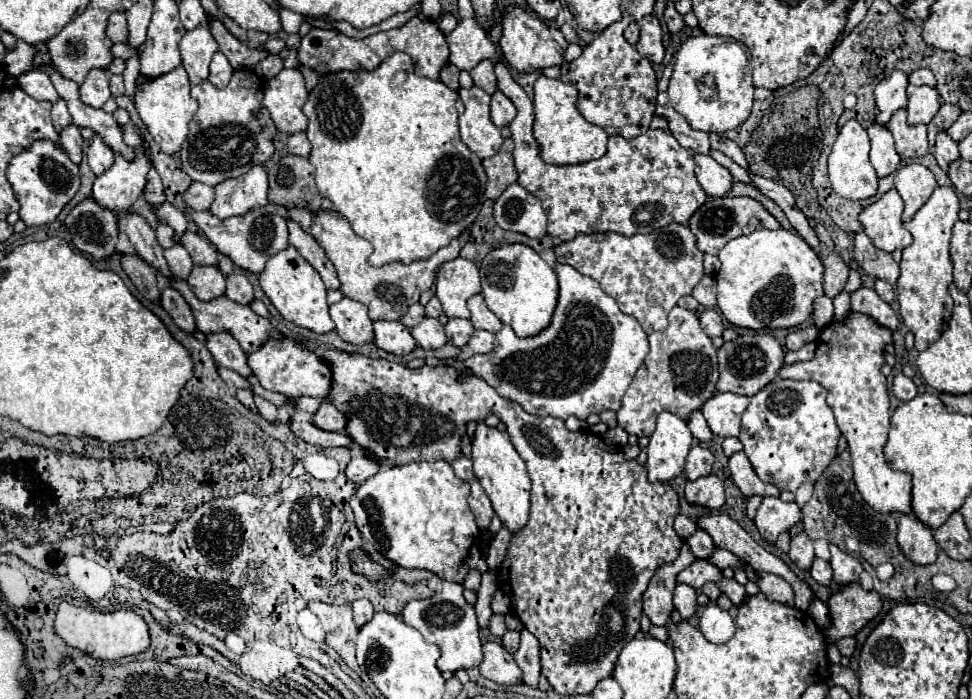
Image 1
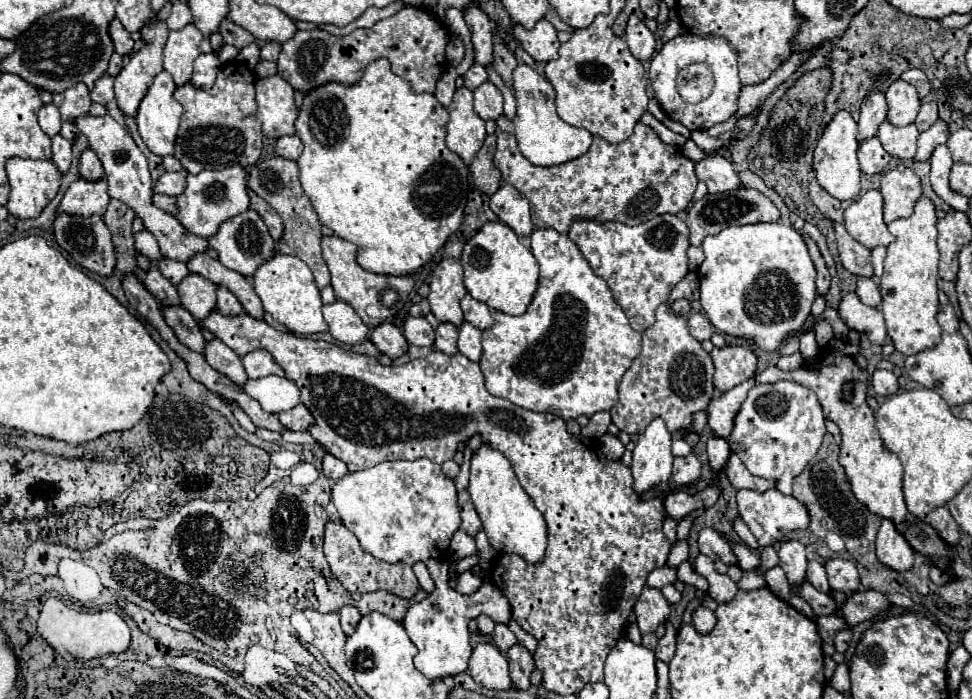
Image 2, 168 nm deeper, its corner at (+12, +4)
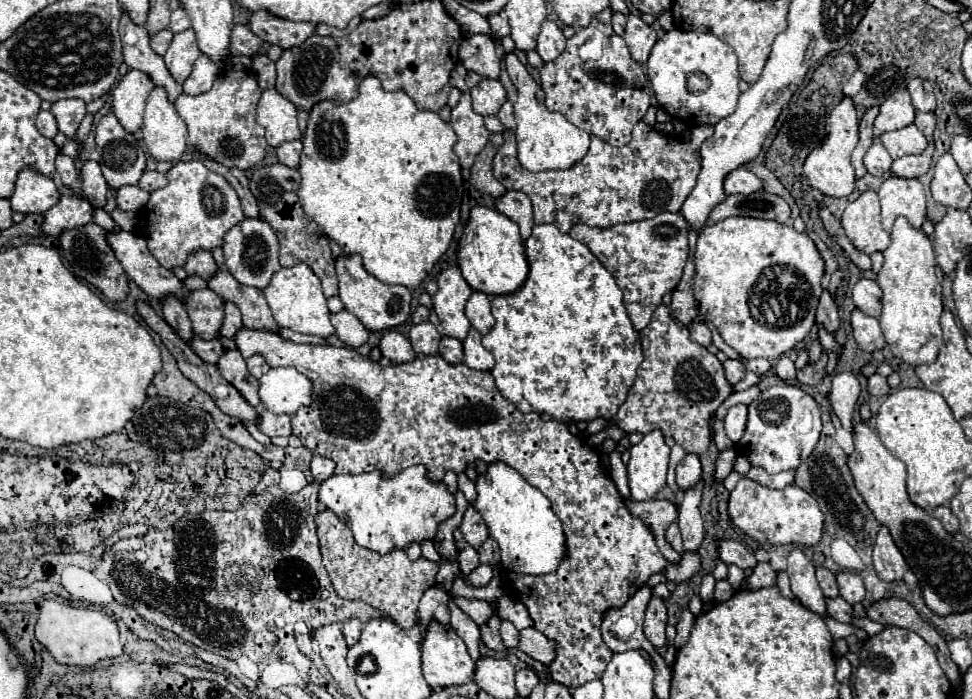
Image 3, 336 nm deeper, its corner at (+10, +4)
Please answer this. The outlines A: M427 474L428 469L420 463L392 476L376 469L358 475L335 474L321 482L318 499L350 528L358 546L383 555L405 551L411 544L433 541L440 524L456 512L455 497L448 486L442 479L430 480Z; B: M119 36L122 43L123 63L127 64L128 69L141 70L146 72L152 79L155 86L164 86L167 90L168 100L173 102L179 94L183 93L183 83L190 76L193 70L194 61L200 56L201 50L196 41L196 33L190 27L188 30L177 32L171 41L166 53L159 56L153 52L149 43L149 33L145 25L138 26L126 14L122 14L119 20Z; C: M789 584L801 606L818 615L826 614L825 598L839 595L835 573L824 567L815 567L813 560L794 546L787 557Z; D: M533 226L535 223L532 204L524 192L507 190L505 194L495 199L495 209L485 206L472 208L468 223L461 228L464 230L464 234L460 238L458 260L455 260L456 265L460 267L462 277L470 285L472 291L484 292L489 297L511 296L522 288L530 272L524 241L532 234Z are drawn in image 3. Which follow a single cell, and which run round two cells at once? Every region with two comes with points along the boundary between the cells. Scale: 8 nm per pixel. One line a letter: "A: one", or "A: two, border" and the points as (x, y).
A: one
B: two, border (163, 57), (162, 59), (169, 73), (178, 82), (182, 83)
C: two, border (817, 567), (814, 570), (814, 575), (825, 597)
D: two, border (494, 209), (503, 215), (507, 215), (515, 223), (518, 227), (519, 236), (523, 241)

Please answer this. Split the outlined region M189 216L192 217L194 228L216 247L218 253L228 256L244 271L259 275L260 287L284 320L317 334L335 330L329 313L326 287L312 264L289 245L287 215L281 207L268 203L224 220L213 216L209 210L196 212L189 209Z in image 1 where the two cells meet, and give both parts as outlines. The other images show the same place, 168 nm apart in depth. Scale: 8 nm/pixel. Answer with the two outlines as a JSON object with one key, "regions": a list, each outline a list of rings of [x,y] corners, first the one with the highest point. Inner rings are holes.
{"regions":[[[[274,203],[253,208],[246,214],[230,216],[224,220],[213,216],[209,210],[196,212],[189,209],[189,216],[192,217],[194,228],[216,247],[218,253],[228,256],[236,266],[244,271],[259,275],[266,261],[289,245],[287,215],[281,207]]],[[[288,245],[269,258],[259,274],[259,279],[264,294],[284,320],[317,334],[335,330],[334,321],[329,313],[326,287],[320,279],[320,274],[295,247]]]]}

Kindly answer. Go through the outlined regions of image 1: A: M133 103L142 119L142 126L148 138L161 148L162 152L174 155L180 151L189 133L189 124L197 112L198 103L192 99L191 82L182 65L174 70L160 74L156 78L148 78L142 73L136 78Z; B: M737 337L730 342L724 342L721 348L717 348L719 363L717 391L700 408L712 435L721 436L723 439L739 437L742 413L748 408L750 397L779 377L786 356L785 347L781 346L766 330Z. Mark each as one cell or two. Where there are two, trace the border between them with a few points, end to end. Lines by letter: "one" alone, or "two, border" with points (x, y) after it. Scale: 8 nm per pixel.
A: one
B: two, border (717, 391), (740, 393), (749, 397)

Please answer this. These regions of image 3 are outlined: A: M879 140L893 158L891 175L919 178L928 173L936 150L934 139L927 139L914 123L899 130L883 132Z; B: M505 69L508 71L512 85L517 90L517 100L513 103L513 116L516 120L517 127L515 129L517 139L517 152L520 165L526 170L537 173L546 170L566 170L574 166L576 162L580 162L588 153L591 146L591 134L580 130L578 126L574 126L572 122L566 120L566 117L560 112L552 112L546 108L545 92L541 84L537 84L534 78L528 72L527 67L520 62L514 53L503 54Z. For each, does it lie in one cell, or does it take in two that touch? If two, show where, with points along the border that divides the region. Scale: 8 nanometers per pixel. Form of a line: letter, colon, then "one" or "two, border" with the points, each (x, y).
A: two, border (928, 139), (925, 148), (920, 152), (902, 155), (893, 159)
B: one

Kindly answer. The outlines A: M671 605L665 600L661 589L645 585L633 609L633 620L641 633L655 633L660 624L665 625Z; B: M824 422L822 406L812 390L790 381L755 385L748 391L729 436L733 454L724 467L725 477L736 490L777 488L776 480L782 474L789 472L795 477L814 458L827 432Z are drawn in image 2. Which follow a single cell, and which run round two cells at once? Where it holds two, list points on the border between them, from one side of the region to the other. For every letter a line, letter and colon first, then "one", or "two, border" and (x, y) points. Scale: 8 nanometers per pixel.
A: one
B: two, border (733, 454), (752, 474), (775, 480)

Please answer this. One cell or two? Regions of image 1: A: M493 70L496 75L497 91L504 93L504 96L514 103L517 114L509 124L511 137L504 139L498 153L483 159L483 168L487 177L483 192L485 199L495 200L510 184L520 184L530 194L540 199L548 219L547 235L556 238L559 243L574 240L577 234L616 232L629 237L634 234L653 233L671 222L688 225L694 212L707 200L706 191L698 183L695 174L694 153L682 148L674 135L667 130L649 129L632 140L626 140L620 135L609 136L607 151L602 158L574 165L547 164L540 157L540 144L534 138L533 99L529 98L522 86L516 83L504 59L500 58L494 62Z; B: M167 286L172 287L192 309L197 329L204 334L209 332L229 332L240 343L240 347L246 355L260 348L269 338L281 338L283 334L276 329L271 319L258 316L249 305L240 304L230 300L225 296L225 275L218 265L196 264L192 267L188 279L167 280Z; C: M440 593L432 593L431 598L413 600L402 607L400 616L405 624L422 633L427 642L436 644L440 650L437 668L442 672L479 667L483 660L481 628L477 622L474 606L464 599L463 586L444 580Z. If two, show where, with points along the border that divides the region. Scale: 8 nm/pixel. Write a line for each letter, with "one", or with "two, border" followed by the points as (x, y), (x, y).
A: two, border (511, 137), (514, 144), (512, 159), (517, 172), (517, 182)
B: two, border (186, 280), (190, 289), (201, 299), (206, 300), (218, 295), (224, 295)
C: one

